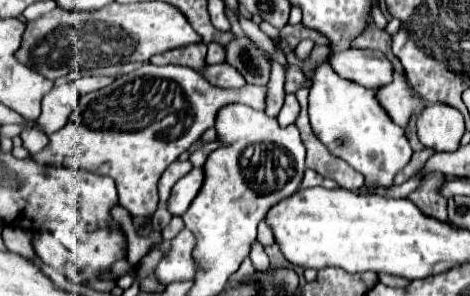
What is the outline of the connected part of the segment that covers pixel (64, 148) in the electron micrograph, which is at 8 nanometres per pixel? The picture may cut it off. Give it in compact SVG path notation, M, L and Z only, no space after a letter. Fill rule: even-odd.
M144 64L126 76L118 76L106 88L82 96L68 124L50 134L50 144L34 160L110 176L118 188L118 202L134 216L136 234L146 236L152 230L146 222L156 212L158 180L164 170L214 126L214 116L222 106L240 102L264 110L264 98L264 86L246 84L240 90L218 88L196 70L184 66Z

